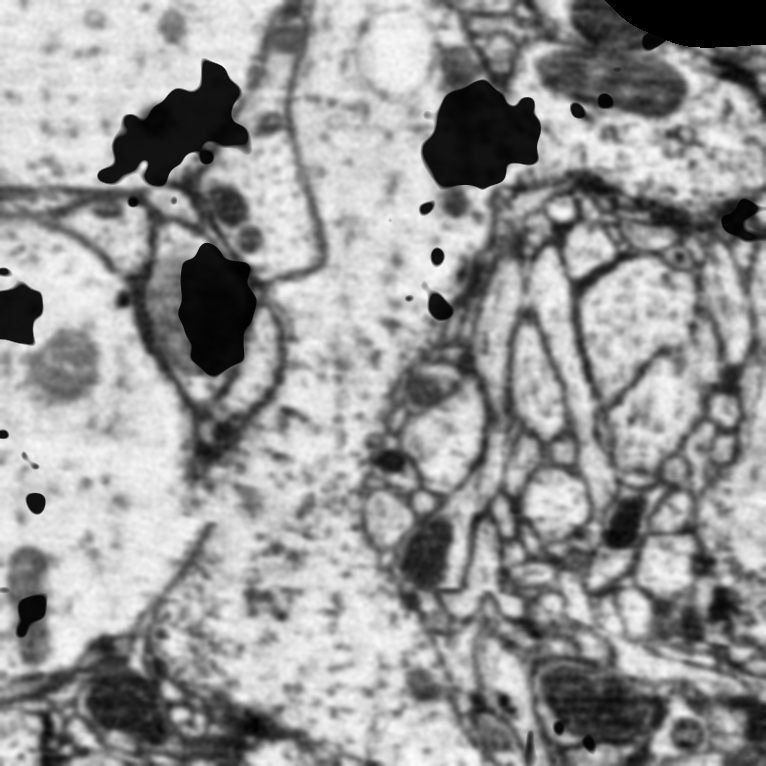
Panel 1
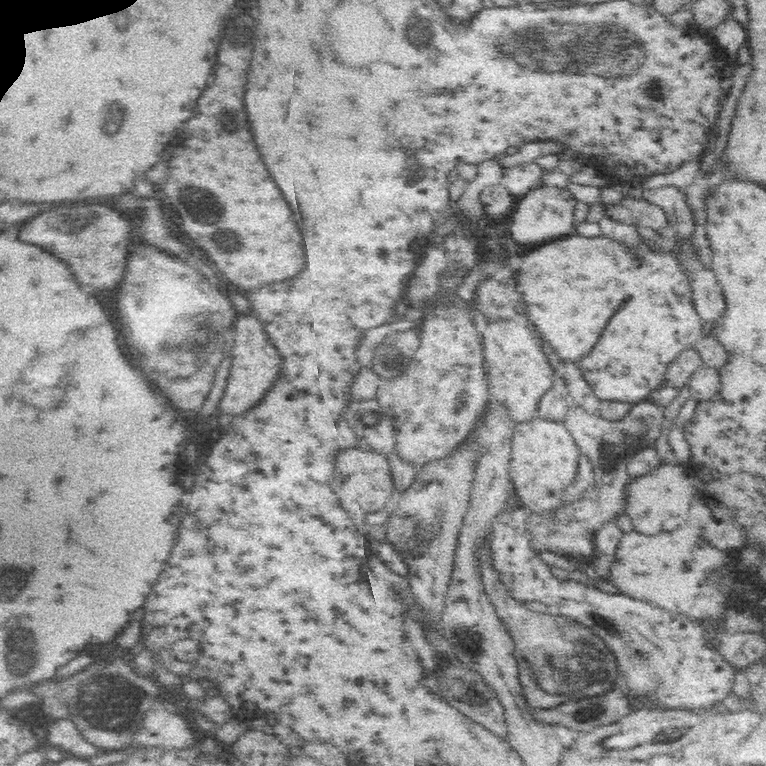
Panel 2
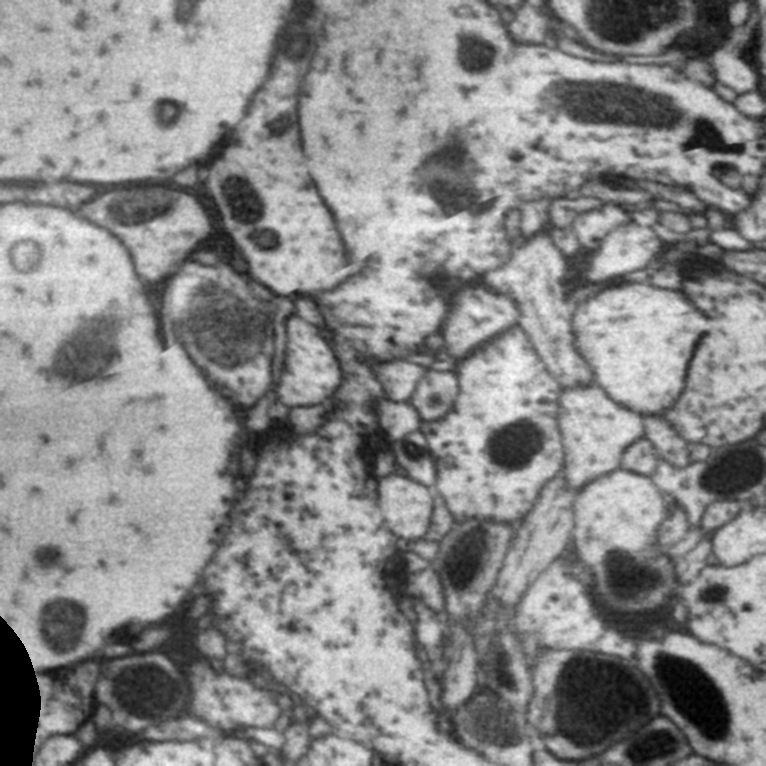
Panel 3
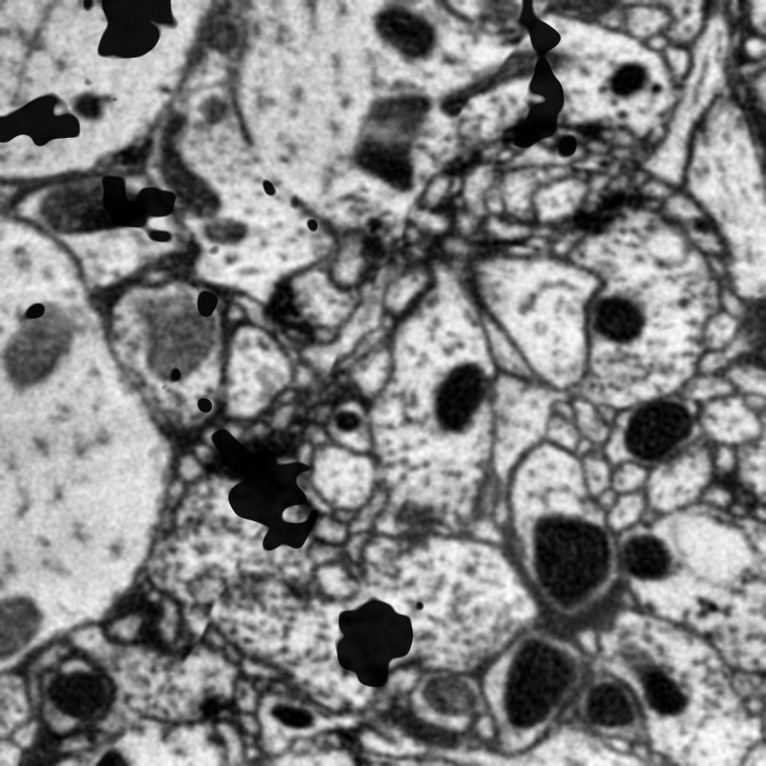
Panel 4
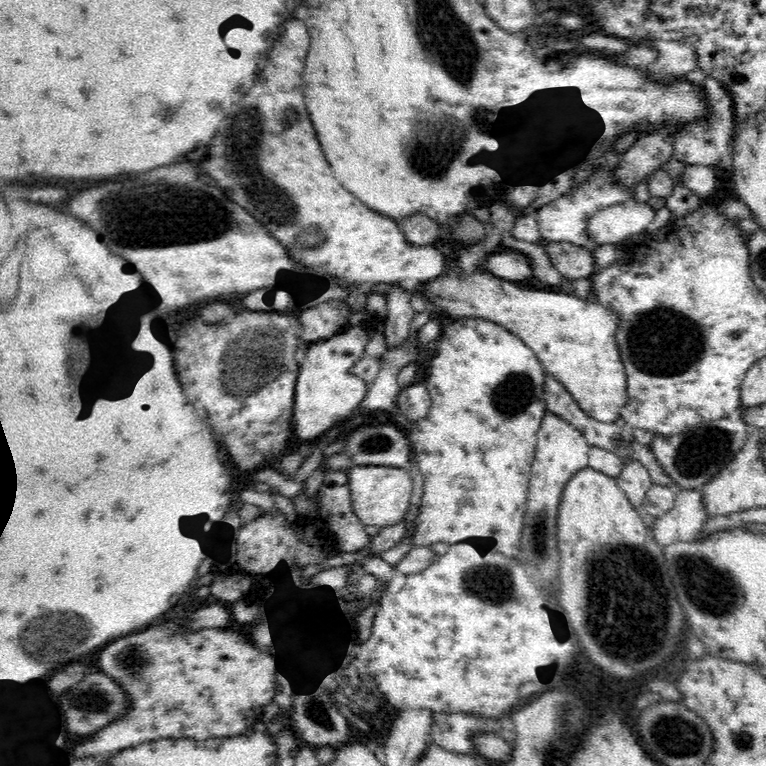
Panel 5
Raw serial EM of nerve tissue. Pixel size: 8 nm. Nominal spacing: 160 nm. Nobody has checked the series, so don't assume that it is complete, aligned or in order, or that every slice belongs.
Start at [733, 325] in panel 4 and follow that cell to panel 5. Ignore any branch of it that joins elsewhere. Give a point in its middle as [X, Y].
[757, 390]

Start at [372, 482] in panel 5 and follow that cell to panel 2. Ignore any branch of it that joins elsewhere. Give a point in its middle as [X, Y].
[366, 475]

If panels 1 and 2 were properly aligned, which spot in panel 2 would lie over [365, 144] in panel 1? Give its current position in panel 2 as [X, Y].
[326, 111]

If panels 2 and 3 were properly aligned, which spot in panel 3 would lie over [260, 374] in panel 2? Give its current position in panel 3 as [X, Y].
[311, 367]

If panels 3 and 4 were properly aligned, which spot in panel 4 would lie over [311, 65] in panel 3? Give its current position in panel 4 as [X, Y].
[244, 54]

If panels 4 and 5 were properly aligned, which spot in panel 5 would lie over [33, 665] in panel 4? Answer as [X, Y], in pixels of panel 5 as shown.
[74, 681]

